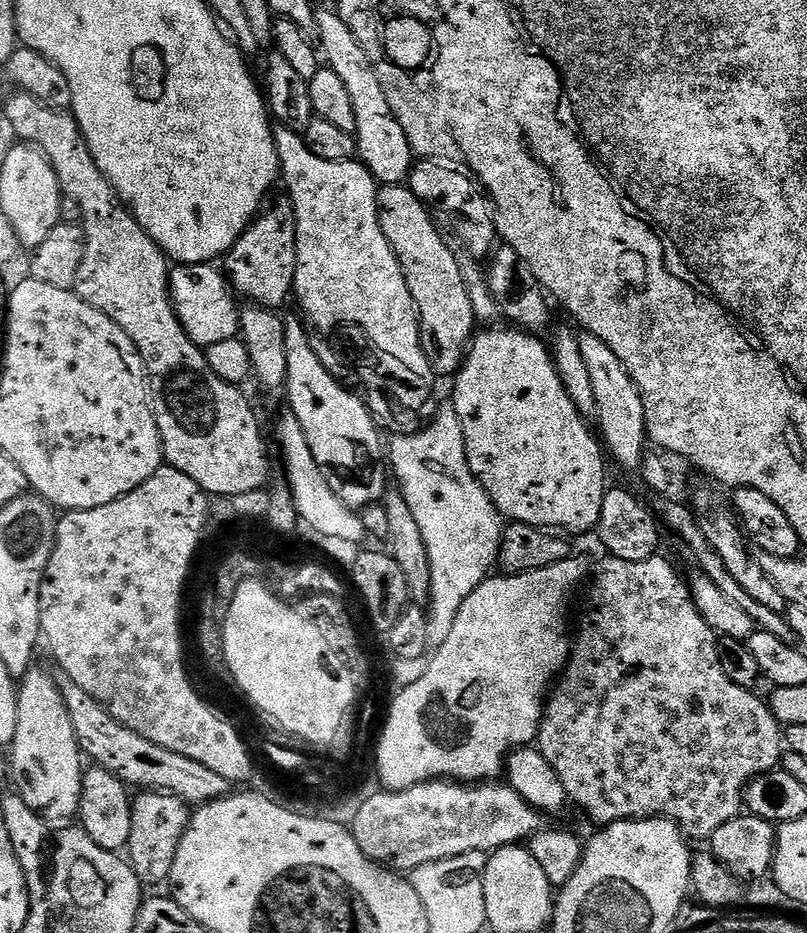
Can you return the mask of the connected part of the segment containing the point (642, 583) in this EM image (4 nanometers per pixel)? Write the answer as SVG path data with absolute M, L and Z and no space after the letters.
M657 554L648 560L642 562L626 562L625 560L614 560L604 558L600 564L600 569L595 569L594 575L591 577L590 583L587 585L588 597L584 600L584 609L580 612L580 629L575 629L574 639L570 644L568 654L568 663L564 665L562 675L555 681L554 687L551 689L550 695L547 697L544 705L544 716L540 719L540 732L536 736L535 743L540 749L542 758L546 758L546 762L550 762L550 766L554 766L554 774L558 774L558 782L562 782L562 790L566 790L569 801L574 805L577 804L590 819L596 823L596 826L607 826L614 822L622 822L623 820L654 820L663 818L671 820L673 824L680 827L681 832L689 841L704 840L711 841L714 830L718 830L718 826L726 826L728 820L741 815L742 809L745 807L744 791L748 789L748 783L756 776L761 776L767 772L773 771L781 763L782 760L782 726L773 716L771 709L767 703L752 704L749 689L742 686L734 686L734 682L730 682L730 678L726 678L726 674L722 674L722 666L718 666L718 652L716 650L716 641L718 639L712 627L702 618L702 614L698 614L698 610L692 601L692 592L689 591L685 577L680 577L676 573L676 568L668 560L663 560L663 555Z

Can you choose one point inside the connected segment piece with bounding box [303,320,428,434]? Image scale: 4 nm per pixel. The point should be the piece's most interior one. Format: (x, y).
(350, 354)

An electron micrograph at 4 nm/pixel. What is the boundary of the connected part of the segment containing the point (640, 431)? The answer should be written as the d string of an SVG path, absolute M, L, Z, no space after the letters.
M581 331L579 337L582 359L586 361L594 385L594 399L598 402L595 423L600 424L598 432L602 437L603 447L611 459L612 456L616 459L618 467L635 473L641 467L646 451L648 440L646 414L649 409L642 402L638 386L630 378L626 366L622 366L618 354L614 354L614 350L610 350L610 346L606 346L606 342L602 342L602 338L594 334Z

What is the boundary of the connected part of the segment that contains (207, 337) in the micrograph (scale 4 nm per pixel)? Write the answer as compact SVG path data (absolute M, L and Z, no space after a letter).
M215 263L176 266L168 273L168 299L186 334L202 349L214 342L237 338L240 330L240 308L225 273Z

